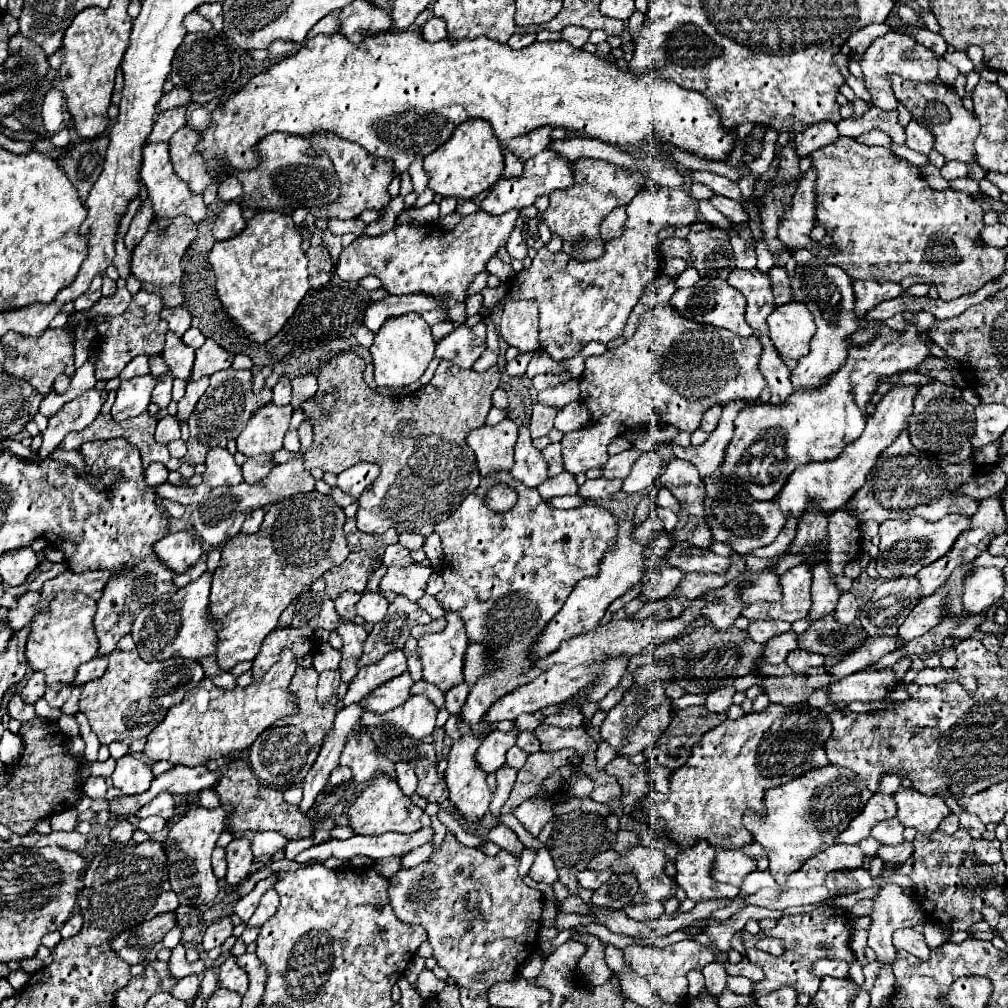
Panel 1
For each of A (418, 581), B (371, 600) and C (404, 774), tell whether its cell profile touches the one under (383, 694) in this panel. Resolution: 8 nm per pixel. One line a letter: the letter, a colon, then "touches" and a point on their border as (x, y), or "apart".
A: apart
B: apart
C: apart

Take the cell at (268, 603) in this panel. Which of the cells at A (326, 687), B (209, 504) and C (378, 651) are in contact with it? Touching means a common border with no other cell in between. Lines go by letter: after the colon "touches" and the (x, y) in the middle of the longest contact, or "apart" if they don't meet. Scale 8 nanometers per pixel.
A: apart
B: touches (289, 497)
C: apart

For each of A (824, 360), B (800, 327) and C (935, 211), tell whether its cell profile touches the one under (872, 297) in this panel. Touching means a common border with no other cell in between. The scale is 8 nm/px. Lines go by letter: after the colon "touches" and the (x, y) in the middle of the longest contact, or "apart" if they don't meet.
A: touches (854, 299)
B: apart
C: touches (877, 279)

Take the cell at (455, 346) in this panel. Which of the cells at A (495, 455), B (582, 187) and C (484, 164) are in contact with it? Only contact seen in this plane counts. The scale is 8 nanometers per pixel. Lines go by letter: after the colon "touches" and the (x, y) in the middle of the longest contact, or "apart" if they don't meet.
A: apart
B: apart
C: apart

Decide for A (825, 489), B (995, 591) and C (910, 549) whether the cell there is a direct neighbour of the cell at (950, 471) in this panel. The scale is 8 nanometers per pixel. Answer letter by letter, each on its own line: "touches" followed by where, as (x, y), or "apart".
A: touches (873, 466)
B: apart
C: touches (924, 518)

